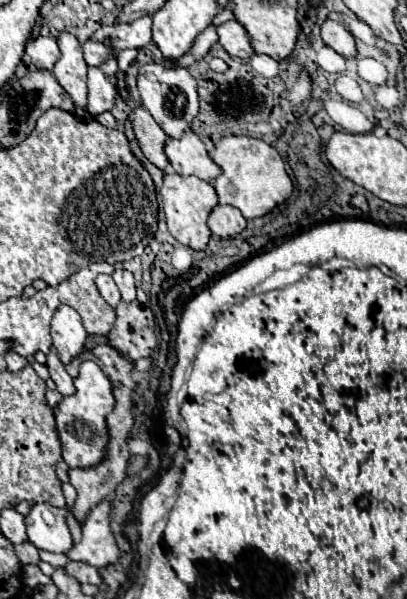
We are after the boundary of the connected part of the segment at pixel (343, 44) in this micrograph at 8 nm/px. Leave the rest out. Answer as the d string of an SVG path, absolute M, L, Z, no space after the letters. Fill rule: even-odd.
M326 20L320 30L322 30L322 40L324 40L326 46L334 48L344 58L354 58L356 56L354 36L340 22Z

